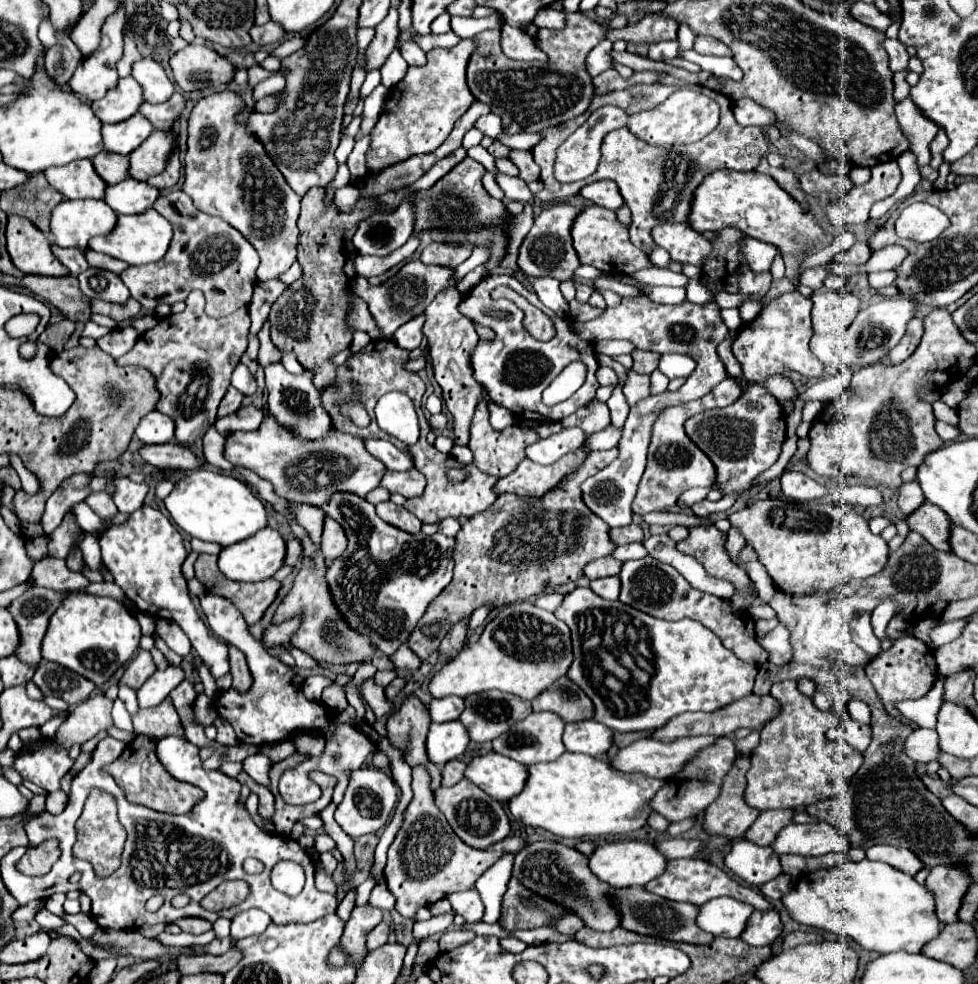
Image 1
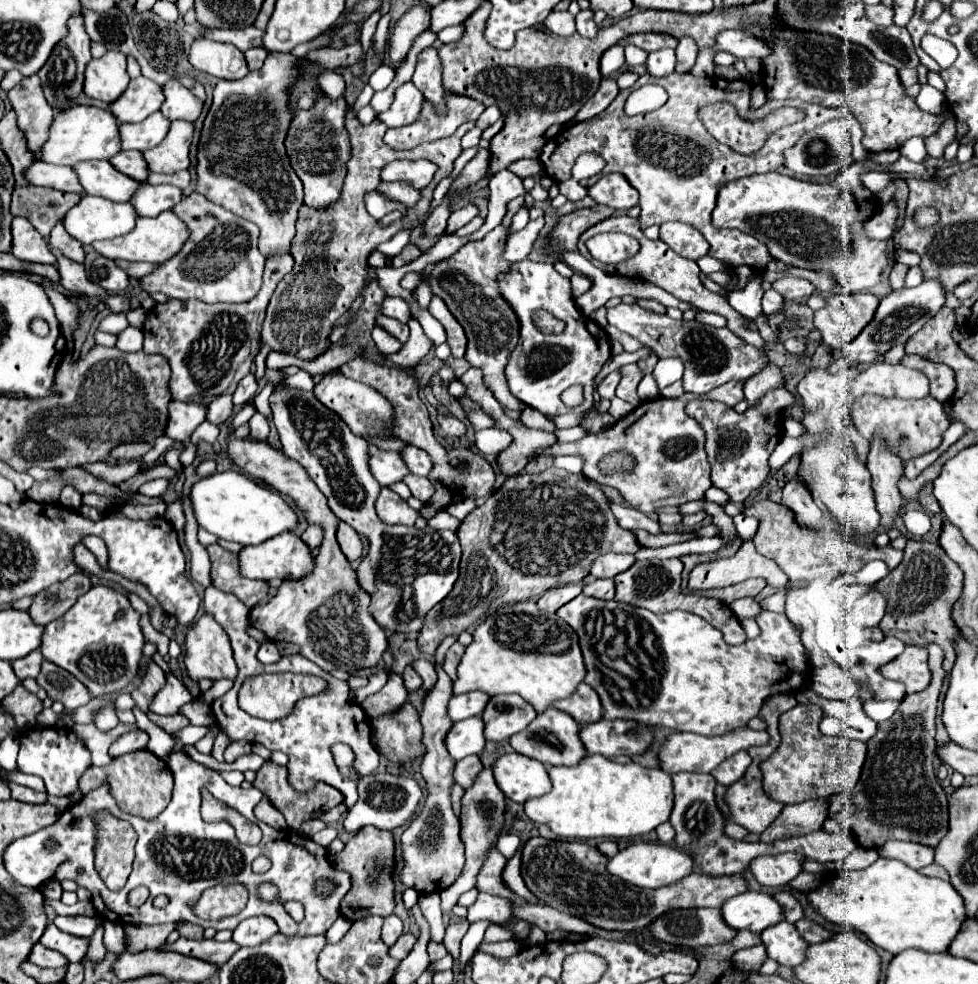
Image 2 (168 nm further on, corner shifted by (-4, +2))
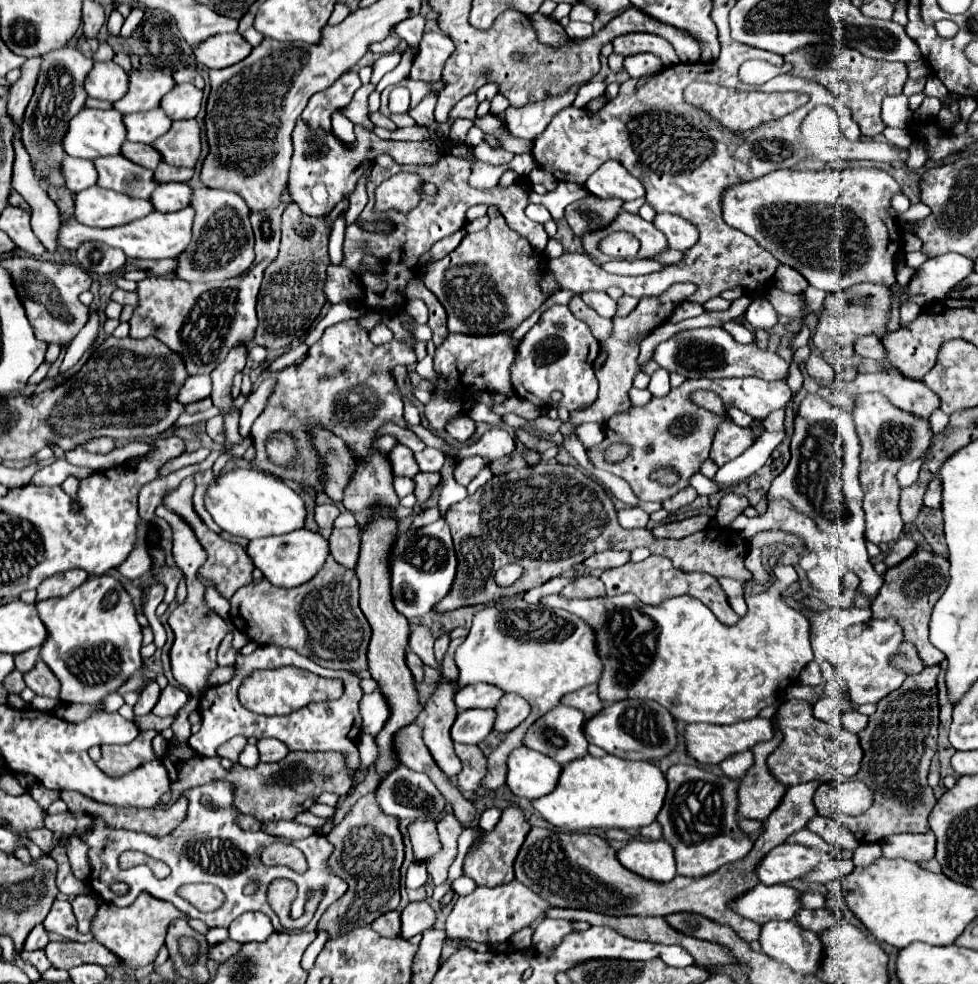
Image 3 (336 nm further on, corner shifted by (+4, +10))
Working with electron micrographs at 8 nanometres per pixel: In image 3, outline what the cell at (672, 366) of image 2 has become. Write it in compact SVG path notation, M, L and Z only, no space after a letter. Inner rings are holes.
M657 370L653 376L651 376L651 382L649 382L649 388L651 396L667 396L671 386L669 386L669 372L667 370Z

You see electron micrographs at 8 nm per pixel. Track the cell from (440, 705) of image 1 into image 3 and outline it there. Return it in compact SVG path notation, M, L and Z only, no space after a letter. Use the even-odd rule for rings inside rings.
M469 684L455 694L455 704L459 710L469 708L495 708L505 692L493 684Z

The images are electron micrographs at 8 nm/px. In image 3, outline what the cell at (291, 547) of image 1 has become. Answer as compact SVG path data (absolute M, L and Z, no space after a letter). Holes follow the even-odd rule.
M327 502L327 504L319 504L315 508L315 520L321 528L333 528L333 522L335 518L341 514L341 508L333 502Z

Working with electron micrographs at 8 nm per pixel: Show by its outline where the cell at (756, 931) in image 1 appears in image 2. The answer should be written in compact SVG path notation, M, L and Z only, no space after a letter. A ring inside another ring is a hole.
M781 922L771 926L769 930L761 932L761 942L765 944L767 956L777 960L779 964L795 968L805 960L805 940L799 936L793 924Z

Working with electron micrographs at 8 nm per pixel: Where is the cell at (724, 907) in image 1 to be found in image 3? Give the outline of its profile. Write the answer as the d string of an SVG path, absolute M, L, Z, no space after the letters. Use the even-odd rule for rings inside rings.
M757 884L753 890L733 900L731 908L743 918L759 924L767 924L771 920L793 920L801 910L799 896L799 890L785 884L771 888L765 884Z

